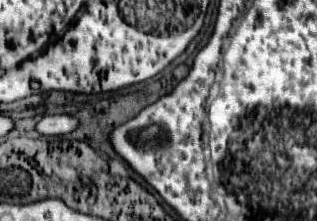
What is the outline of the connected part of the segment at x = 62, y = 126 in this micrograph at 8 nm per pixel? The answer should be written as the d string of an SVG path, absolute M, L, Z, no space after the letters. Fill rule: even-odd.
M44 115L37 123L37 131L43 135L63 135L77 127L77 121L69 115Z

